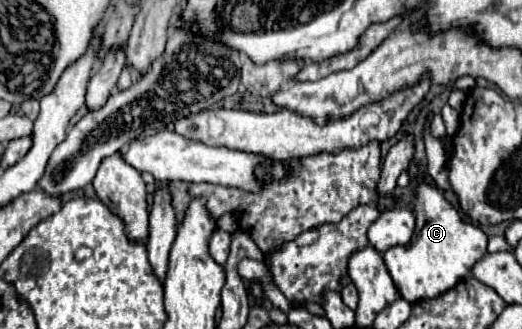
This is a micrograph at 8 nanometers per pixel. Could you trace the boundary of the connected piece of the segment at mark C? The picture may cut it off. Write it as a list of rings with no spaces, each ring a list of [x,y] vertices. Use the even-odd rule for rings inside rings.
[[[418,180],[414,240],[384,252],[384,262],[400,296],[408,302],[416,302],[436,298],[464,280],[472,266],[486,254],[486,244],[488,238],[478,226],[468,222],[434,186]]]

